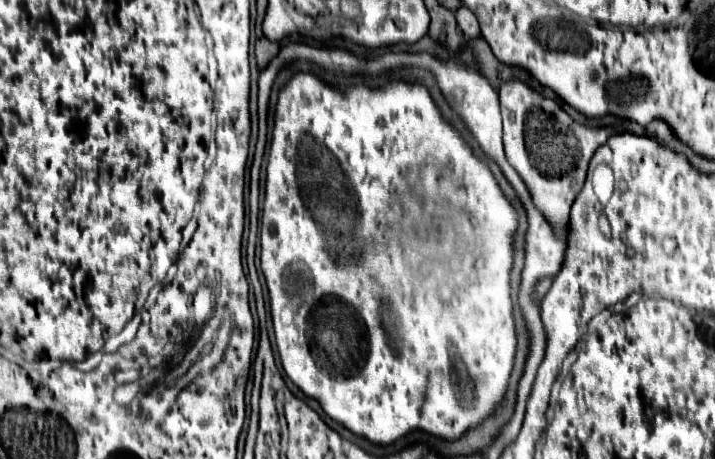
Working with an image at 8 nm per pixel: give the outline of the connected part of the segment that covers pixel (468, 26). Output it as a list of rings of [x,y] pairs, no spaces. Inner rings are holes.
[[[461,6],[455,12],[455,18],[457,18],[457,26],[461,32],[465,32],[467,36],[479,36],[479,24],[467,6]]]

